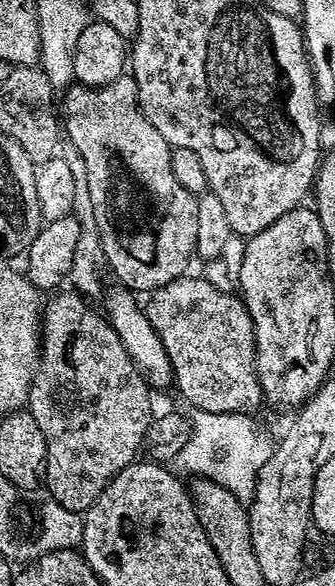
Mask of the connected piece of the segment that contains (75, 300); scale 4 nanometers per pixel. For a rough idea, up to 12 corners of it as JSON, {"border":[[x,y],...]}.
{"border":[[76,291],[44,302],[27,408],[84,514],[138,460],[151,390]]}

